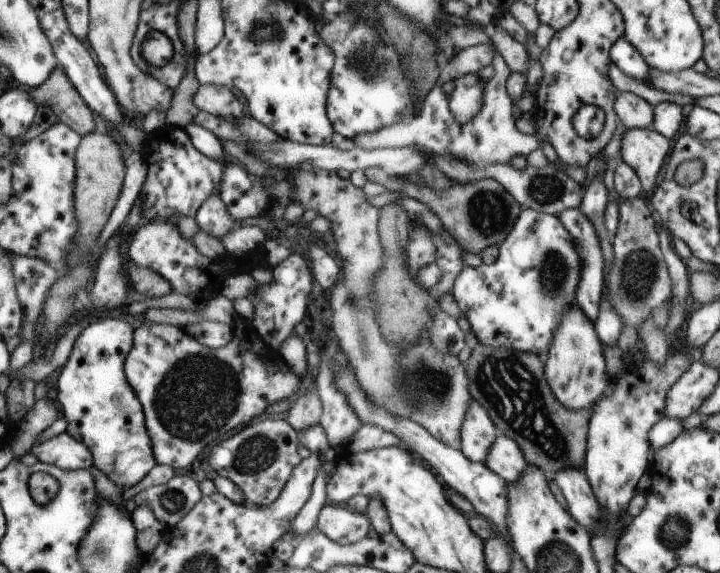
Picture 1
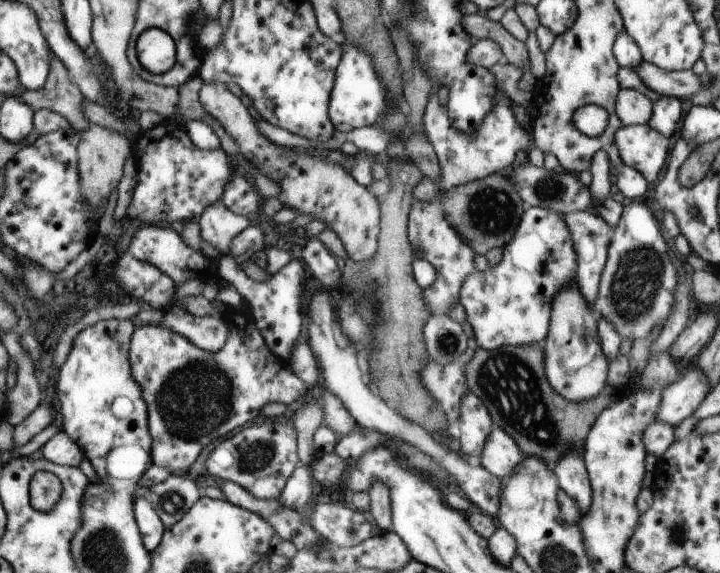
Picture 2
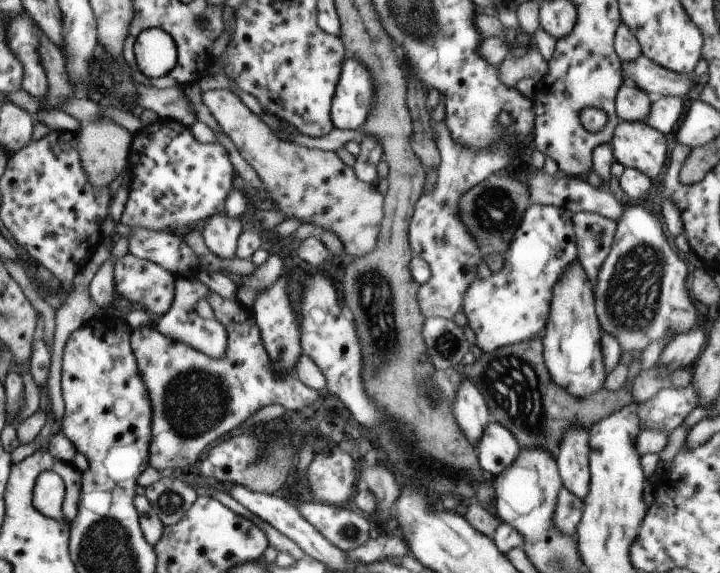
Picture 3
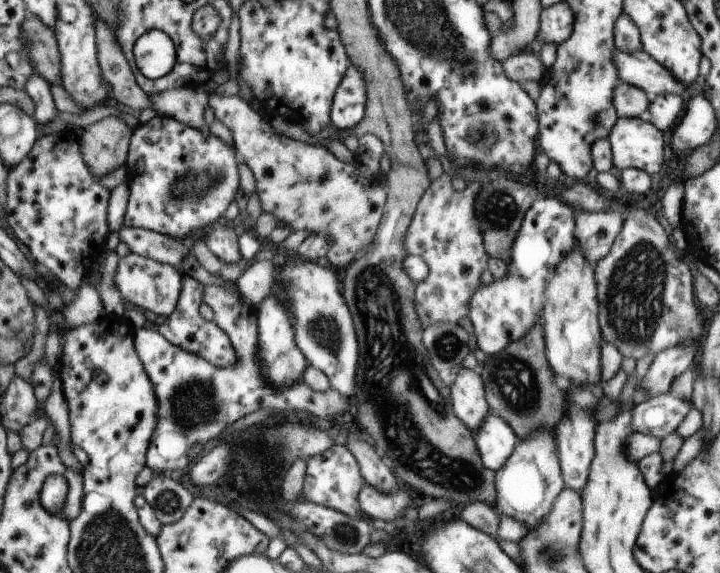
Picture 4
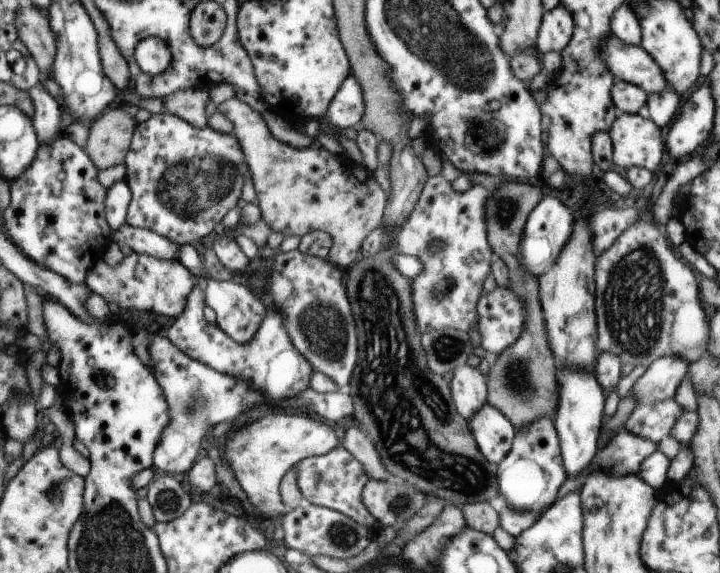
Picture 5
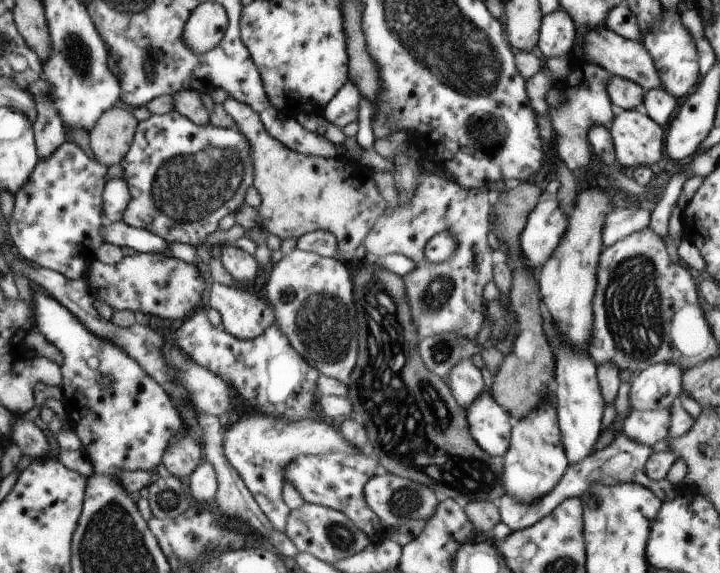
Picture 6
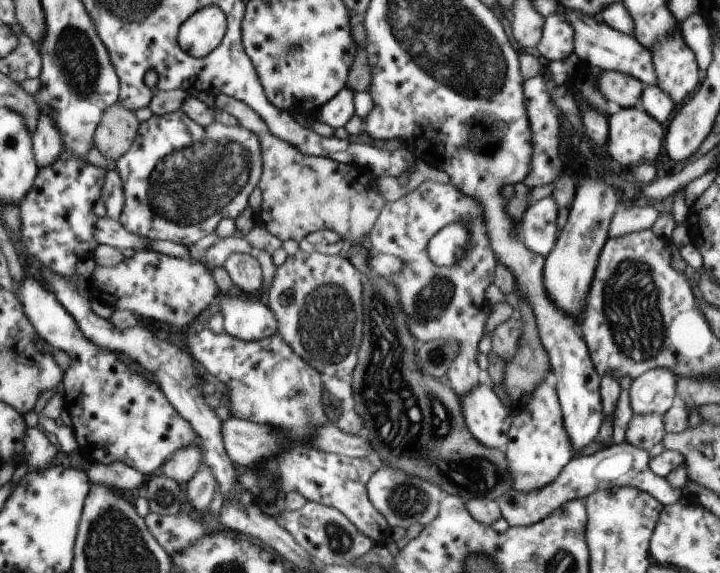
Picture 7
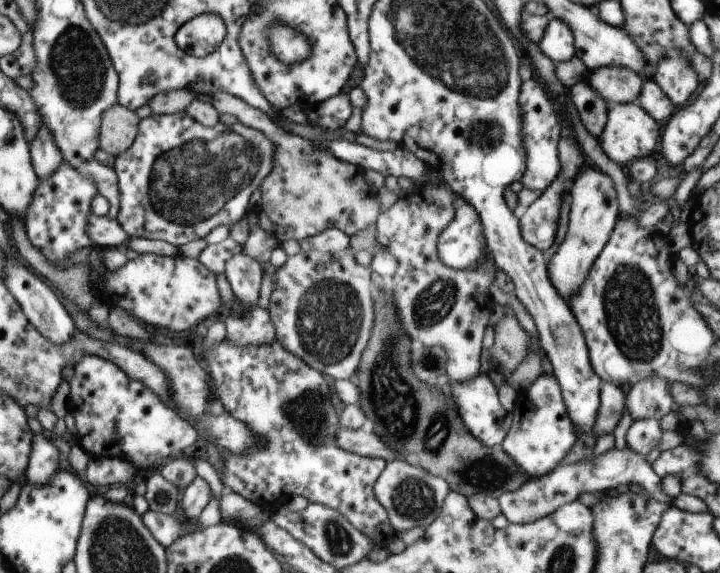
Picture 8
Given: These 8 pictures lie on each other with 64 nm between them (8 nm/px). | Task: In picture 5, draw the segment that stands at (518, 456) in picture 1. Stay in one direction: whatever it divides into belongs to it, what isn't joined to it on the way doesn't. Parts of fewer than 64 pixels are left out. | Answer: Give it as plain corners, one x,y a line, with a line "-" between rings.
485,402
468,420
476,448
490,463
503,460
509,452
516,428
495,407

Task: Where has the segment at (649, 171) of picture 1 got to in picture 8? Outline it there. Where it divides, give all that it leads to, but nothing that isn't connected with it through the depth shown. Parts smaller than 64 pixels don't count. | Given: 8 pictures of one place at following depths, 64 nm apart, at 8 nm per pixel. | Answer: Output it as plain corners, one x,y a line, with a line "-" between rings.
637,102
616,103
613,108
606,110
606,123
595,139
609,160
627,165
636,158
651,156
651,151
655,150
659,140
659,125

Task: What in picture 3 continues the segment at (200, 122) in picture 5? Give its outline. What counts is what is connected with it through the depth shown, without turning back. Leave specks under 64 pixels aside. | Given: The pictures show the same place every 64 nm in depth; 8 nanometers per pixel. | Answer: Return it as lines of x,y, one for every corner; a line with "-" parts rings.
135,82
134,85
136,86
138,96
136,104
142,109
147,108
149,110
153,110
153,112
155,112
159,118
177,121
188,128
193,123
197,122
195,112
193,111
193,106
189,100
185,99
182,87
158,89
155,87
143,87
142,85
137,85

